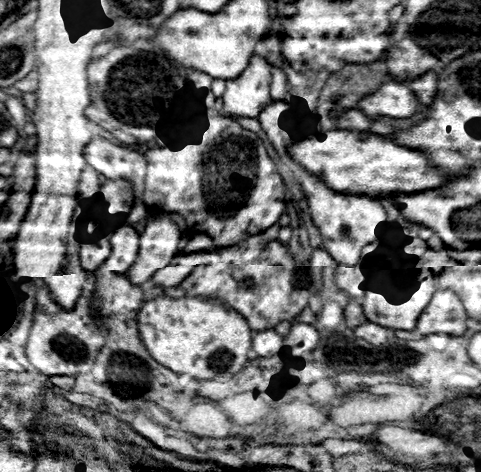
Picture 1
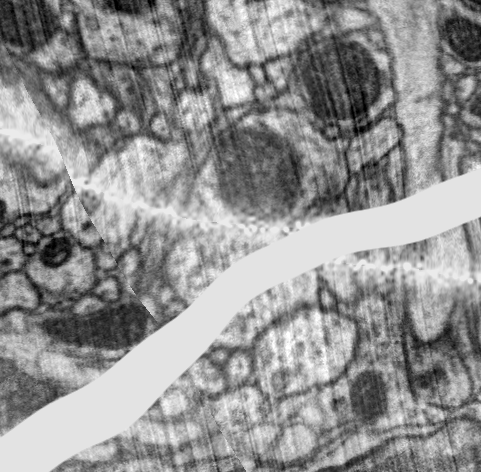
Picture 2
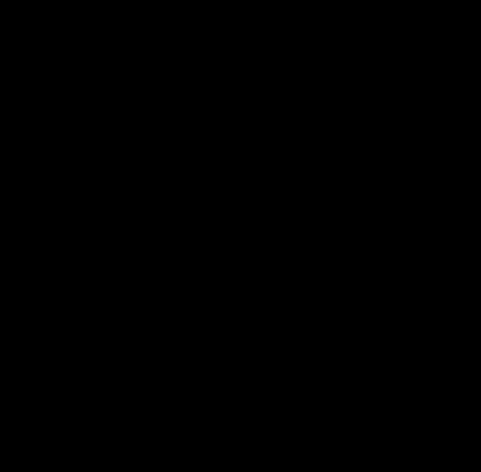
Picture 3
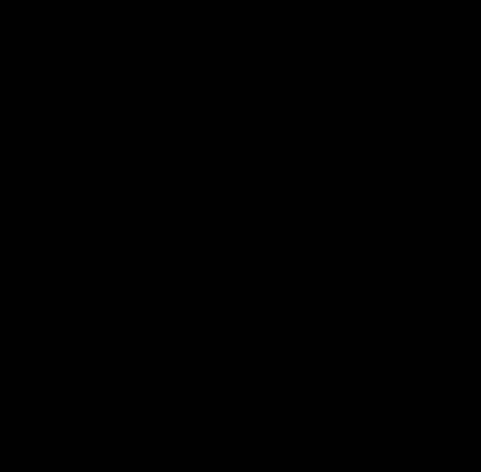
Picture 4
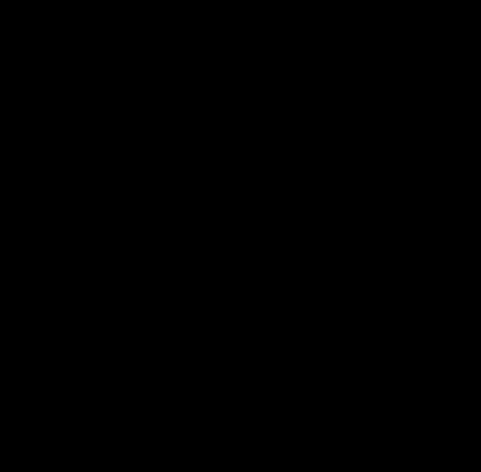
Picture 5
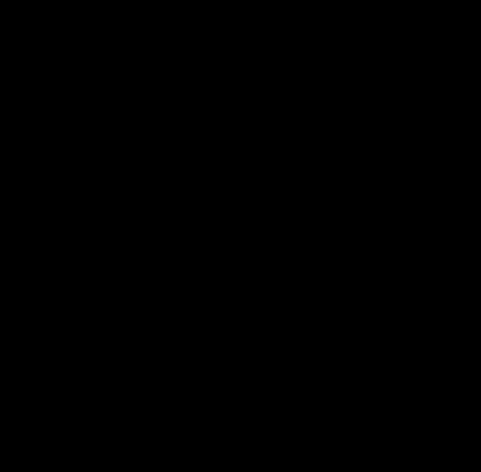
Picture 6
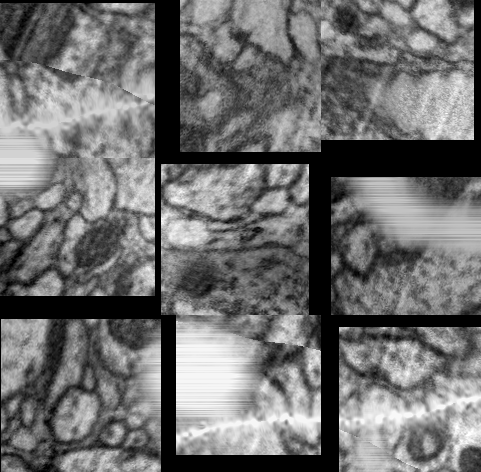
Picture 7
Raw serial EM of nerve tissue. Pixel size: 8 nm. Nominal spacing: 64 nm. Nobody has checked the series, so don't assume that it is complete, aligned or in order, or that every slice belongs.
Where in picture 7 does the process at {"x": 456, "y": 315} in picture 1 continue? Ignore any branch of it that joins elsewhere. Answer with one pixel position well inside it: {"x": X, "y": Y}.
{"x": 435, "y": 14}

